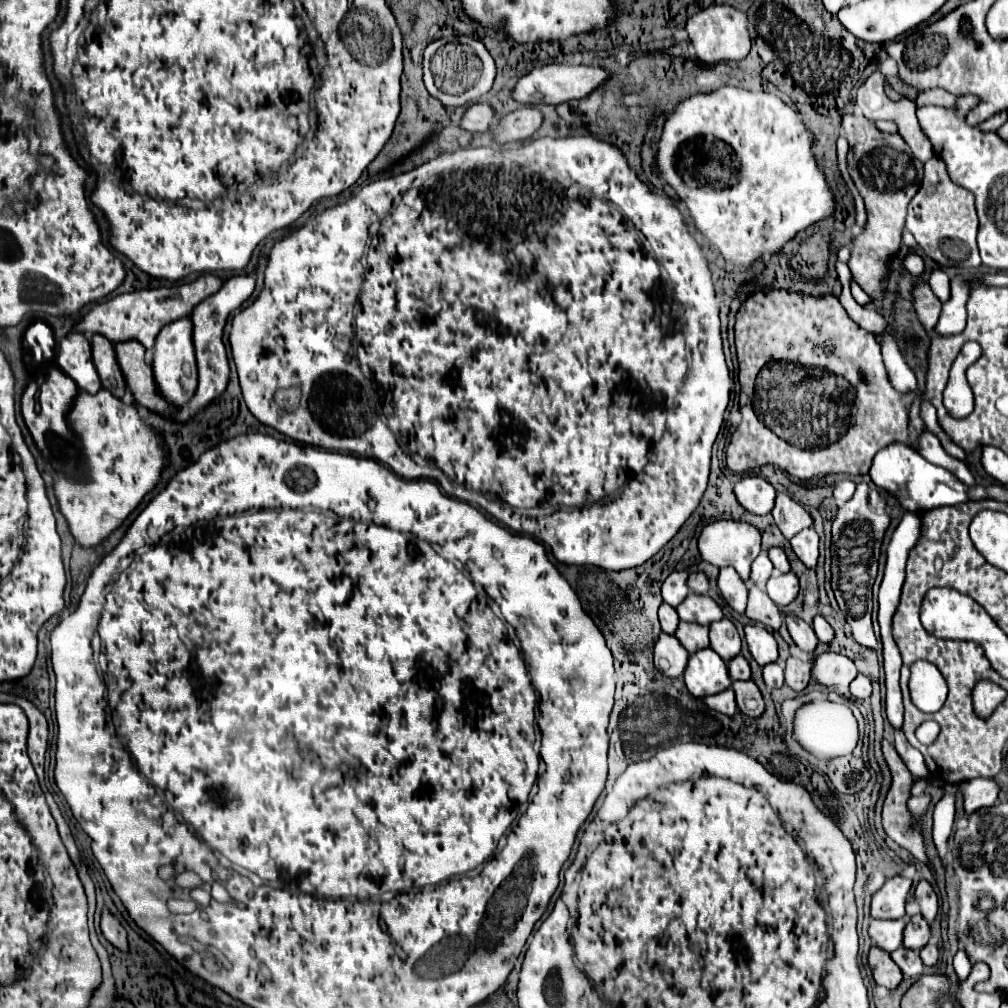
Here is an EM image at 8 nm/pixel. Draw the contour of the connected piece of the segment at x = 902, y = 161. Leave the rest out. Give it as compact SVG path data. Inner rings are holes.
M844 114L842 128L850 144L848 170L860 196L864 198L868 214L864 232L860 232L860 236L852 240L848 268L852 272L852 278L860 284L866 294L870 294L872 298L882 298L886 284L880 282L886 272L886 260L900 248L906 206L920 188L922 162L912 156L910 148L898 134L880 132L872 120L860 114Z

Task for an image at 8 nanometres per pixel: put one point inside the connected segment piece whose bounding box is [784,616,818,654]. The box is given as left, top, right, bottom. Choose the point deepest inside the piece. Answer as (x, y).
(802, 633)

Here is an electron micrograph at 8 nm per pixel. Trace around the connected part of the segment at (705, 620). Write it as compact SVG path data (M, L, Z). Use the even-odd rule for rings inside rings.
M690 592L684 602L676 608L680 620L696 622L696 624L710 624L722 618L722 608L708 596L708 594L694 594Z

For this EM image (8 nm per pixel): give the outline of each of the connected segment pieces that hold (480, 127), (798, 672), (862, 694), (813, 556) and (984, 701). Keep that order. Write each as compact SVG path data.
M472 104L462 116L460 126L468 132L486 132L494 118L496 118L496 112L490 104Z
M788 658L786 660L786 668L784 668L784 674L786 674L786 684L796 690L796 692L802 692L808 682L810 682L810 662L802 662L798 658Z
M858 674L852 684L850 684L850 692L856 700L868 700L870 698L870 692L872 692L872 686L870 686L870 678Z
M810 526L802 532L798 532L792 540L792 550L794 554L808 566L808 568L814 568L816 562L818 562L818 534L816 530Z
M992 680L976 682L976 688L972 690L972 706L974 706L976 716L988 718L990 710L994 710L998 706L998 702L1000 702L998 694L1002 694L1002 692L1004 692L1004 688L1000 688L998 684L992 684Z

